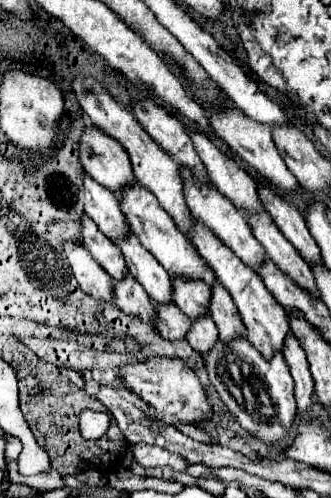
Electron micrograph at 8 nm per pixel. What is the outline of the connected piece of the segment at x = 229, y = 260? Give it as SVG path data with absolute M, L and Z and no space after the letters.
M195 222L195 228L187 232L187 238L195 244L199 254L207 260L207 264L213 268L217 280L227 288L227 292L233 296L233 302L239 308L239 314L247 326L247 340L263 354L267 360L275 356L275 352L283 352L283 336L291 332L291 326L287 324L287 312L283 306L277 304L277 300L267 292L263 280L253 272L249 266L245 266L223 242L219 242L211 230L207 230L203 224Z

